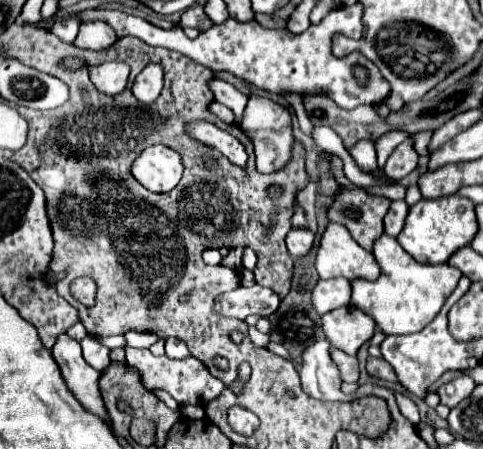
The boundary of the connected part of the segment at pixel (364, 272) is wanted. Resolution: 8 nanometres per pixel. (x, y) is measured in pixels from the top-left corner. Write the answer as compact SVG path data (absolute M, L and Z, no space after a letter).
M330 222L320 240L320 248L316 254L316 270L320 278L344 276L348 280L376 280L380 276L380 266L374 254L358 246L350 232L344 228L344 224L338 222Z

